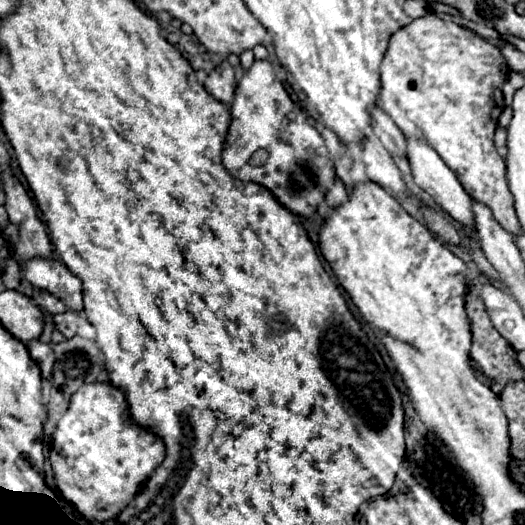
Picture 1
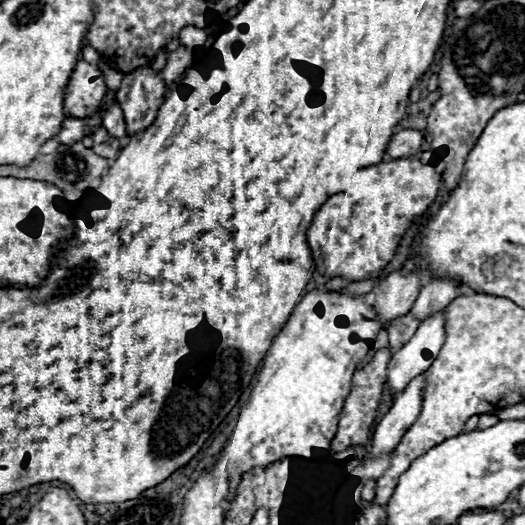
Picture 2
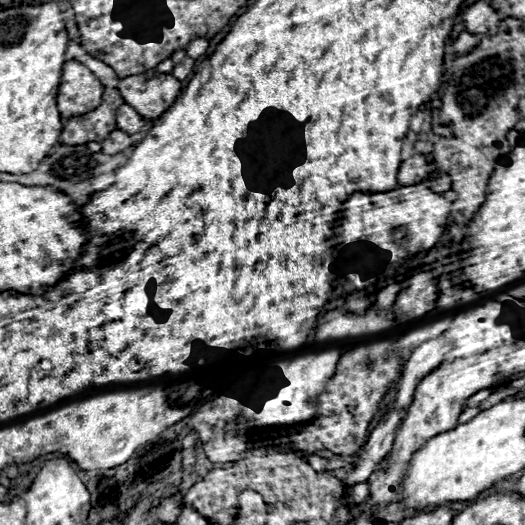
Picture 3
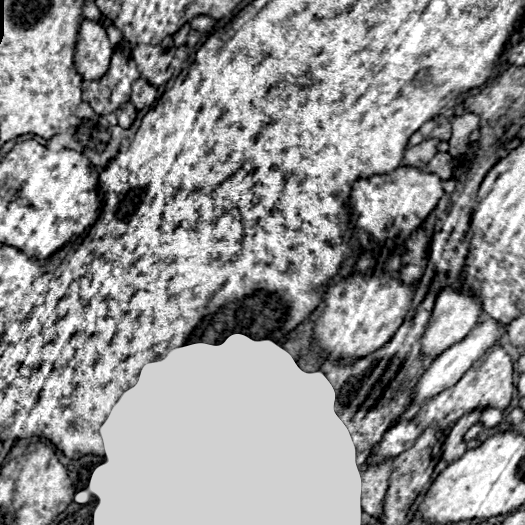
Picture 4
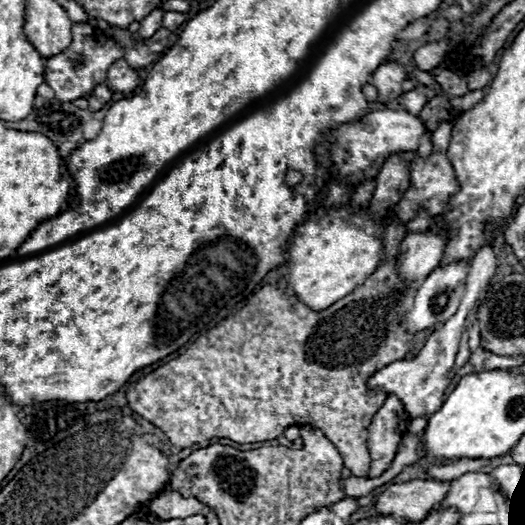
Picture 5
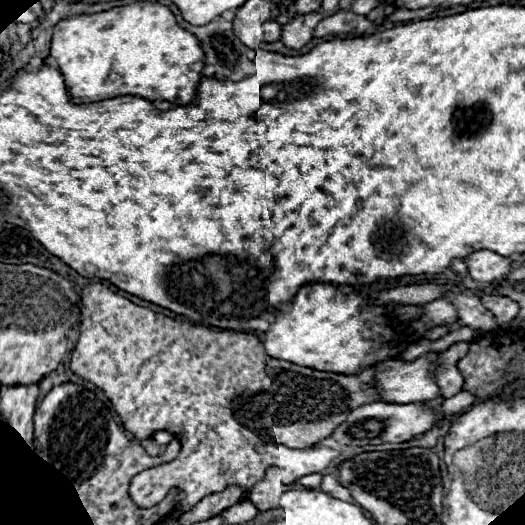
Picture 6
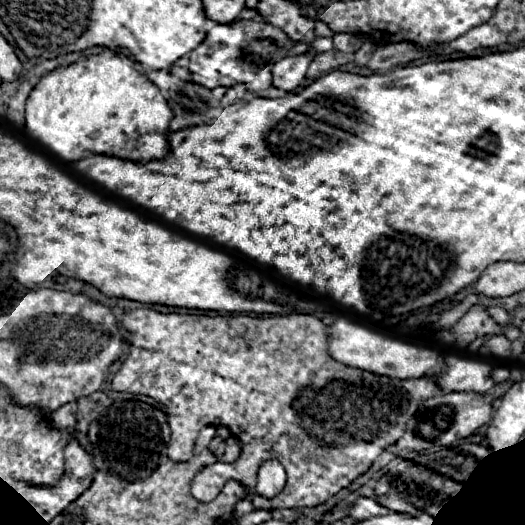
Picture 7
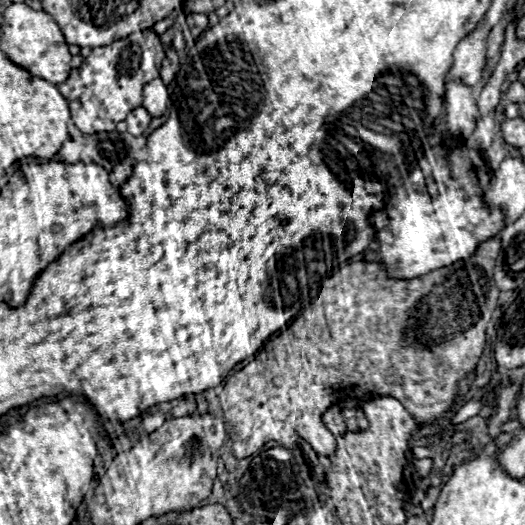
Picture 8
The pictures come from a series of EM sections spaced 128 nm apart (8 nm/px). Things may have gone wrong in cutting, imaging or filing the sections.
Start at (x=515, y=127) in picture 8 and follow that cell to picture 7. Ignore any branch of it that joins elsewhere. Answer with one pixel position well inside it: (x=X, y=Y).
(x=499, y=347)

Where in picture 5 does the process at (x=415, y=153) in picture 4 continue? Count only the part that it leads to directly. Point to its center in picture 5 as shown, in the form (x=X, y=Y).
(x=388, y=82)

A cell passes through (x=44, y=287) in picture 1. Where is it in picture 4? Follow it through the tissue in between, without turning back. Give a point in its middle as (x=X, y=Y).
(x=159, y=67)

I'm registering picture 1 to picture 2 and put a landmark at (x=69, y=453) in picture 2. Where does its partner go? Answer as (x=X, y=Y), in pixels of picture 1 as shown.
(x=335, y=485)

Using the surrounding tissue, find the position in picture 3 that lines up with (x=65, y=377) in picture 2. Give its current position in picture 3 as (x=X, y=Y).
(x=74, y=382)

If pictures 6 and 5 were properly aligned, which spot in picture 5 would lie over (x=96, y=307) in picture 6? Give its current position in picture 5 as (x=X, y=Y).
(x=157, y=391)

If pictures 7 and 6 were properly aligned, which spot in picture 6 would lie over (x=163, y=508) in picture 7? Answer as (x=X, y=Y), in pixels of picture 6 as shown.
(x=103, y=511)

